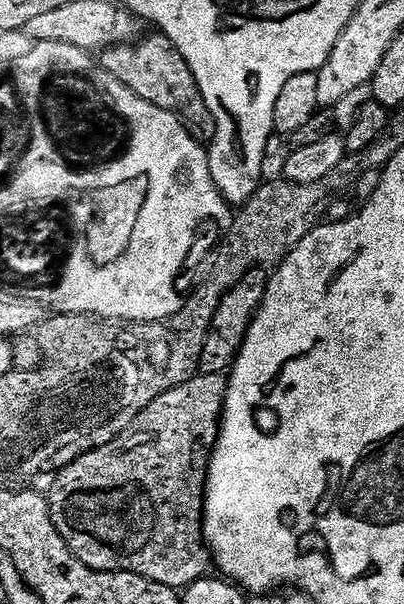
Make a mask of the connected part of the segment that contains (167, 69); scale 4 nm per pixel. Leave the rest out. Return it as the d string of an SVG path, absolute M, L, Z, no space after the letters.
M144 34L138 41L106 48L102 52L103 59L101 55L101 66L110 75L117 77L121 85L133 89L137 97L149 101L149 105L157 105L157 109L165 109L179 116L184 124L190 125L196 132L203 131L204 140L211 140L215 136L213 113L209 113L209 105L205 105L205 97L201 97L193 69L189 69L185 57L181 57L177 45L173 45L167 35L154 34Z

